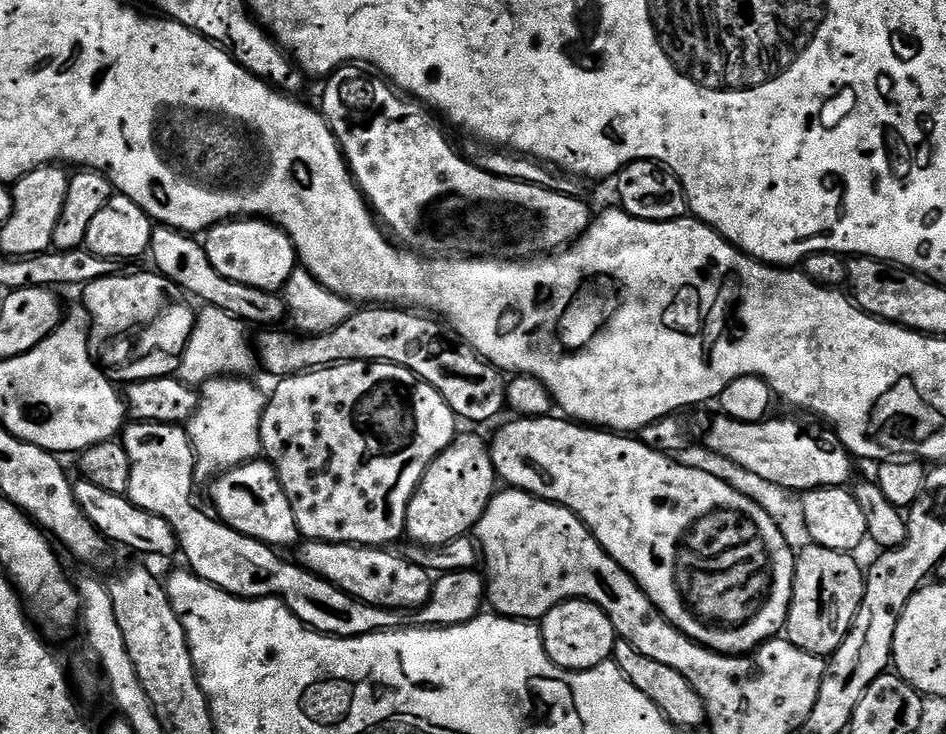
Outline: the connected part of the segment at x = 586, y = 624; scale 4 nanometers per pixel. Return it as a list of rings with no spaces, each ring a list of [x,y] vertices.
[[[564,600],[547,612],[539,625],[550,662],[568,672],[590,670],[612,660],[612,651],[618,639],[616,631],[605,612],[589,600]]]

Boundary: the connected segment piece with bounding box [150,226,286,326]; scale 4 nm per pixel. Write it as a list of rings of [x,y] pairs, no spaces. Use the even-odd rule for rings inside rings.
[[[156,226],[152,230],[152,246],[150,257],[155,271],[165,276],[167,280],[179,286],[189,297],[202,300],[205,305],[217,307],[227,315],[241,320],[245,325],[264,324],[260,326],[276,326],[280,319],[286,316],[285,301],[276,292],[267,292],[242,282],[234,282],[229,277],[218,274],[214,266],[210,266],[208,249],[200,244],[195,235],[185,234],[176,228]]]

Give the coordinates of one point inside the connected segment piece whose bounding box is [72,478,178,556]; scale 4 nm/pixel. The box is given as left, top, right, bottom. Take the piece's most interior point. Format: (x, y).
(116, 519)

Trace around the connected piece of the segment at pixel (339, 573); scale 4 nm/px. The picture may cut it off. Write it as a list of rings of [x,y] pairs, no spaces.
[[[304,540],[296,550],[295,559],[303,568],[318,574],[326,582],[346,590],[346,594],[370,606],[415,610],[422,607],[432,593],[430,573],[427,568],[420,568],[417,564],[404,559],[403,555],[396,553],[395,556],[392,550],[385,550],[380,546]]]

